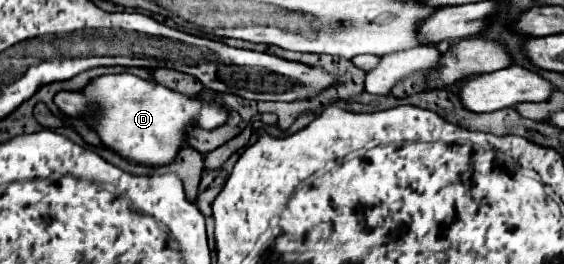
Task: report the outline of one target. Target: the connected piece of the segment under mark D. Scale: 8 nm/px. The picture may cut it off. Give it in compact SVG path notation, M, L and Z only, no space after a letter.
M130 72L98 76L82 90L60 90L54 96L54 104L66 116L86 120L106 148L142 166L168 166L176 162L190 126L214 130L228 122L230 112L230 106L214 100L214 92L204 90L196 96L188 96Z

